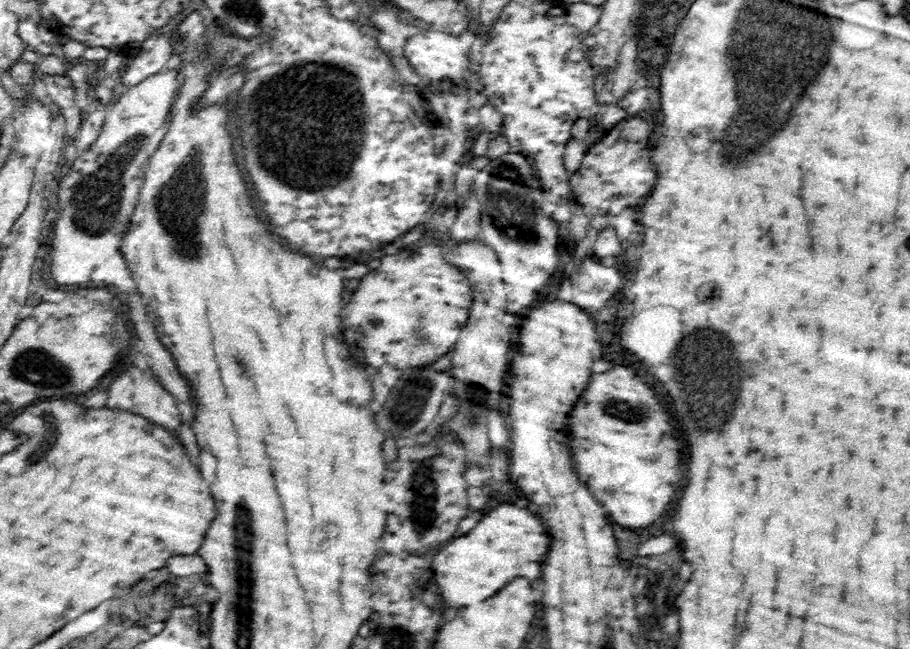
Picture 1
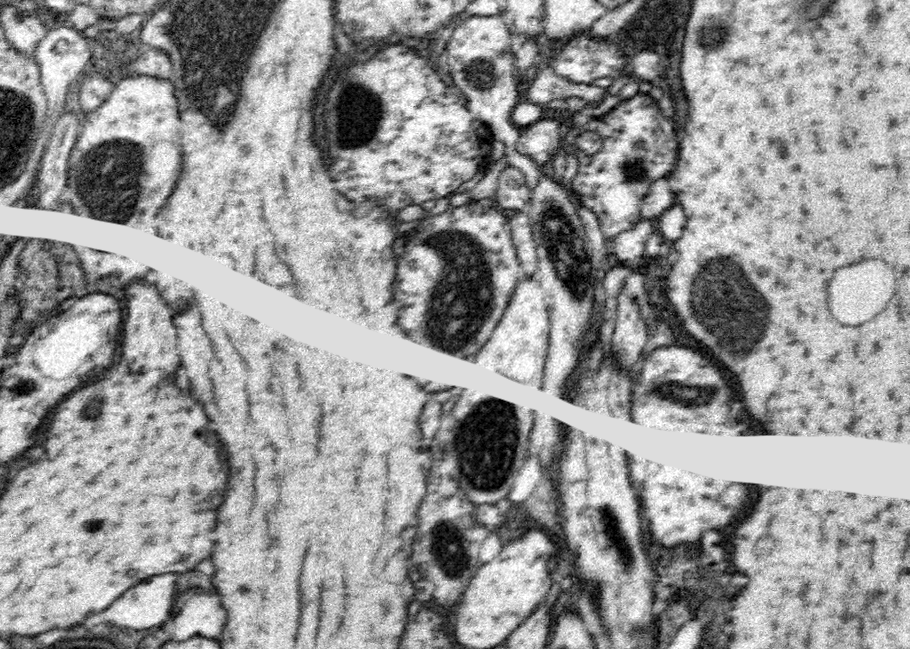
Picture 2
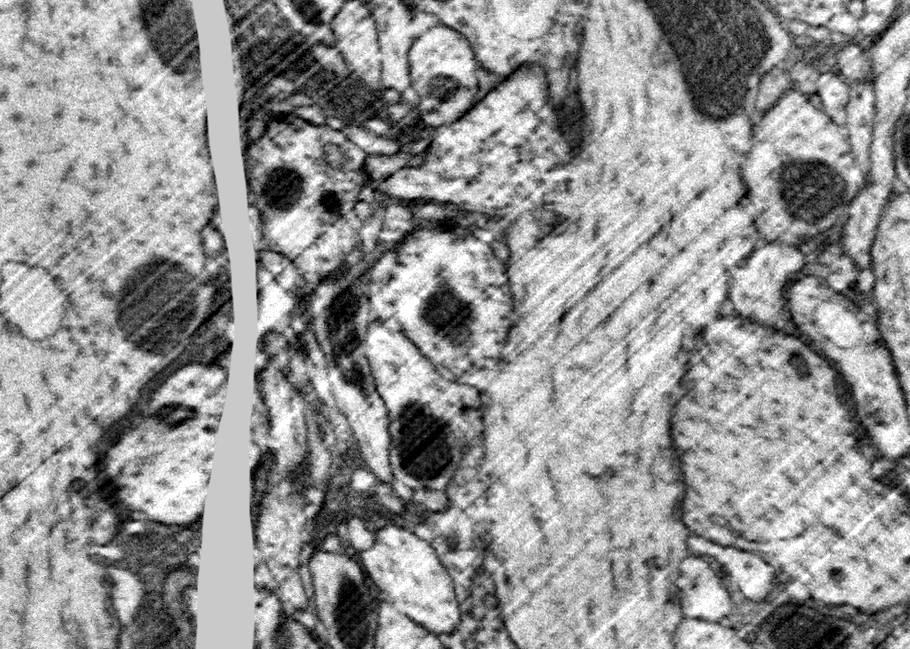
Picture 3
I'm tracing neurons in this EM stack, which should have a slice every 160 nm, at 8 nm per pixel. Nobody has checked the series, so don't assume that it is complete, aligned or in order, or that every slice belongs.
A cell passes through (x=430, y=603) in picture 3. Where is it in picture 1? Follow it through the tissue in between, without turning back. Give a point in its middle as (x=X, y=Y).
(x=469, y=569)

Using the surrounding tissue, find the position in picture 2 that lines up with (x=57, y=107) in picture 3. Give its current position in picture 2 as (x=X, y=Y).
(x=848, y=90)

